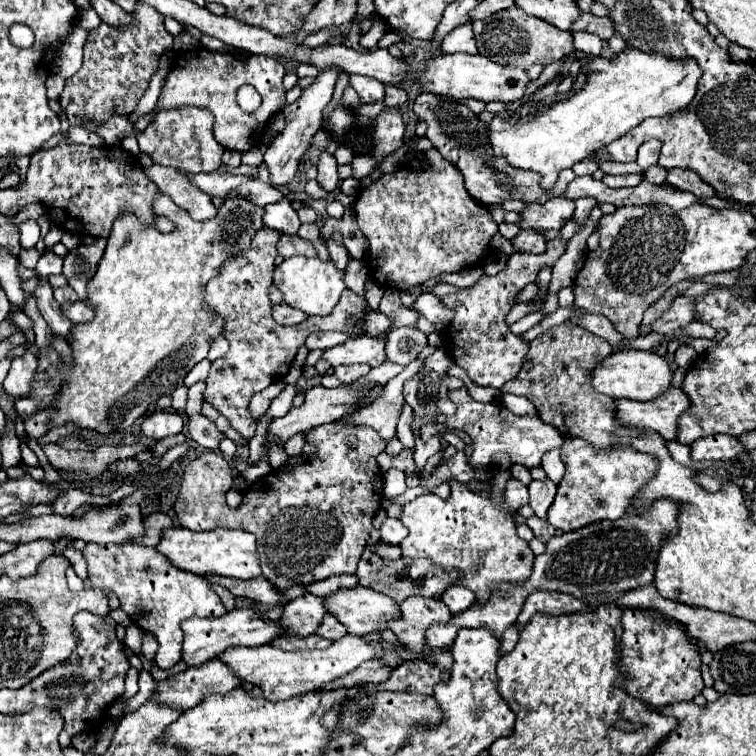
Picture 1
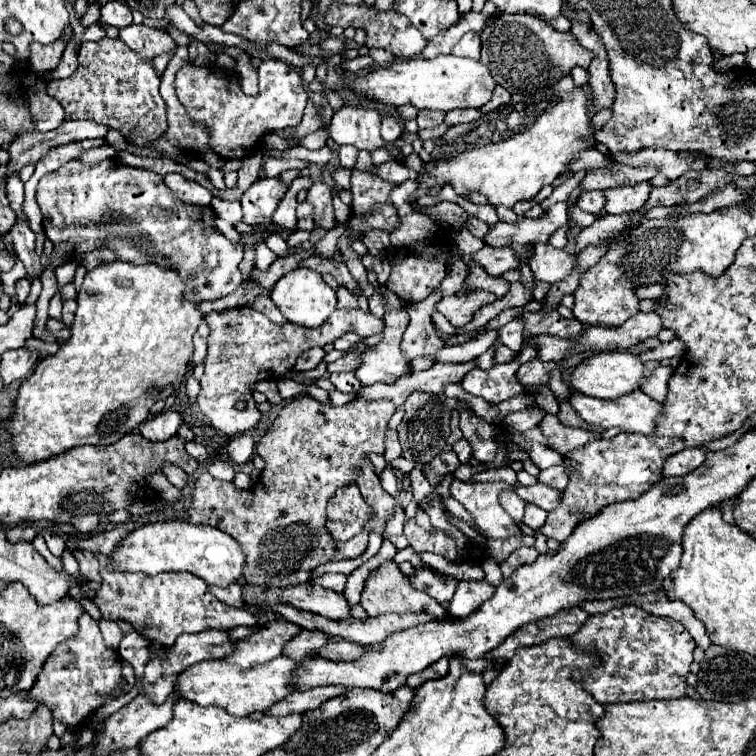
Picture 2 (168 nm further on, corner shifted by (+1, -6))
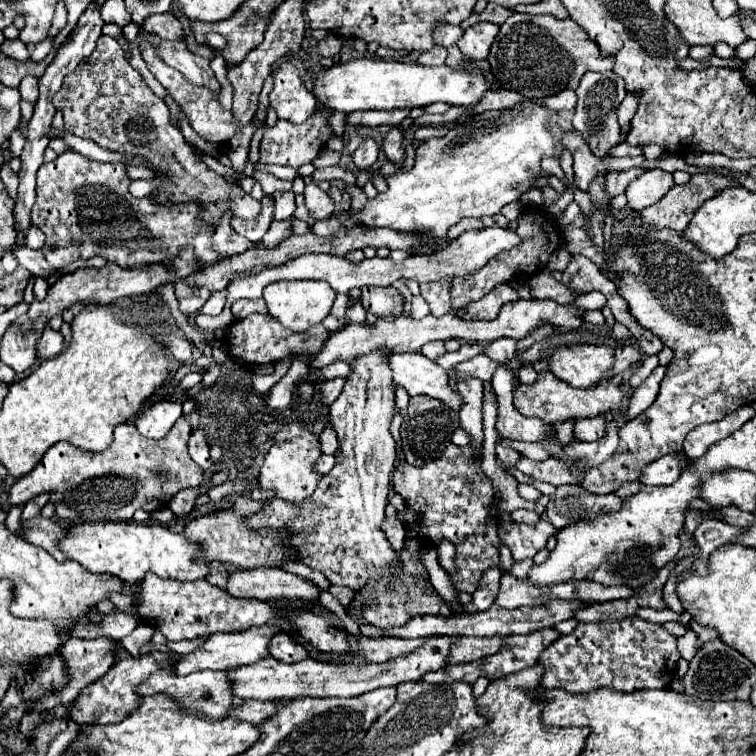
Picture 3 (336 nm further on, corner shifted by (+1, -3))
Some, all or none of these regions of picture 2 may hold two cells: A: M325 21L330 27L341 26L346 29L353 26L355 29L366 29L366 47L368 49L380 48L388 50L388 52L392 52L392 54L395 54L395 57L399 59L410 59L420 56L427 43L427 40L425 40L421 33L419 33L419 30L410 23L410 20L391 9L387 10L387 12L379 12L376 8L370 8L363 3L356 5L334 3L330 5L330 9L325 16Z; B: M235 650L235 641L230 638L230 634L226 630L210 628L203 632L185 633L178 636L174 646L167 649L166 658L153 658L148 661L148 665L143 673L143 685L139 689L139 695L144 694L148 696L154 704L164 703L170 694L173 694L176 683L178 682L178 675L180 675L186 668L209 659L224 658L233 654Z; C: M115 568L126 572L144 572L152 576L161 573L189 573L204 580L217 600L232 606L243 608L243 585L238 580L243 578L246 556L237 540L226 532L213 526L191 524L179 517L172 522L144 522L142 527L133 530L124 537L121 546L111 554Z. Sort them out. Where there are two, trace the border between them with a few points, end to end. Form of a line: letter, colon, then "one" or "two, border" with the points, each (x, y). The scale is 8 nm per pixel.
A: one
B: one
C: two, border (237, 582), (234, 581), (226, 586), (209, 587)

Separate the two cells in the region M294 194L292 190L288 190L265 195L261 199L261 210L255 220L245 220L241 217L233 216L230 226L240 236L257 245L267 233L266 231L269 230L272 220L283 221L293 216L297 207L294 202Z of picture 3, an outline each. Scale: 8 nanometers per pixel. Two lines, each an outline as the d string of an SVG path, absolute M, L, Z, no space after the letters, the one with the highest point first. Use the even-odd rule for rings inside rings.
M292 190L288 191L276 191L269 195L270 198L273 198L274 213L273 220L283 221L284 219L290 219L294 210L296 209L295 205L295 193Z
M265 195L261 199L261 210L258 217L255 220L245 220L241 217L233 216L230 221L230 226L236 233L239 233L243 238L255 243L260 243L262 237L264 237L266 231L269 230L270 223L273 220L274 205L273 198L269 195Z

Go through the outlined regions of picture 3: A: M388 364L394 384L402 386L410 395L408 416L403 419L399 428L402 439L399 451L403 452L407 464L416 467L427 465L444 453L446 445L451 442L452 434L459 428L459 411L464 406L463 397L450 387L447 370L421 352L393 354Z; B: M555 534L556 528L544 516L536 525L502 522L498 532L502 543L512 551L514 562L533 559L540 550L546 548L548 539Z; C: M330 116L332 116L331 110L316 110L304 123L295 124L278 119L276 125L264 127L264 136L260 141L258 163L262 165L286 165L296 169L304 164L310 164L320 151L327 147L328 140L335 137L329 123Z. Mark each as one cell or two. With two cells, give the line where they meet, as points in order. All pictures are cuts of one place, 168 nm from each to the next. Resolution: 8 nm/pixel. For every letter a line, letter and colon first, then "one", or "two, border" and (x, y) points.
A: two, border (410, 396), (426, 394), (433, 398), (438, 398), (458, 412)
B: one
C: one

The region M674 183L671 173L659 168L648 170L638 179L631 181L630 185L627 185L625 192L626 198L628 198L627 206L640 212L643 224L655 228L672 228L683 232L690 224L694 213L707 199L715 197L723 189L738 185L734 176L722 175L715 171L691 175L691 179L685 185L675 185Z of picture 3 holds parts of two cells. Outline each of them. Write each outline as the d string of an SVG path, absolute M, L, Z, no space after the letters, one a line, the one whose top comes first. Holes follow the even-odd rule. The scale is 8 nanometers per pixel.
M659 168L648 170L627 185L625 192L626 198L628 198L627 206L636 212L641 212L656 205L671 191L672 187L675 187L674 183L671 173Z
M715 171L694 174L691 175L691 179L688 183L672 187L671 191L669 191L659 203L641 211L640 216L643 219L643 224L650 225L651 227L672 228L676 231L683 232L686 230L686 227L688 227L688 224L690 224L694 213L696 213L707 199L715 197L715 195L717 195L719 191L723 191L723 189L736 185L738 185L738 183L735 177L730 174L722 175Z

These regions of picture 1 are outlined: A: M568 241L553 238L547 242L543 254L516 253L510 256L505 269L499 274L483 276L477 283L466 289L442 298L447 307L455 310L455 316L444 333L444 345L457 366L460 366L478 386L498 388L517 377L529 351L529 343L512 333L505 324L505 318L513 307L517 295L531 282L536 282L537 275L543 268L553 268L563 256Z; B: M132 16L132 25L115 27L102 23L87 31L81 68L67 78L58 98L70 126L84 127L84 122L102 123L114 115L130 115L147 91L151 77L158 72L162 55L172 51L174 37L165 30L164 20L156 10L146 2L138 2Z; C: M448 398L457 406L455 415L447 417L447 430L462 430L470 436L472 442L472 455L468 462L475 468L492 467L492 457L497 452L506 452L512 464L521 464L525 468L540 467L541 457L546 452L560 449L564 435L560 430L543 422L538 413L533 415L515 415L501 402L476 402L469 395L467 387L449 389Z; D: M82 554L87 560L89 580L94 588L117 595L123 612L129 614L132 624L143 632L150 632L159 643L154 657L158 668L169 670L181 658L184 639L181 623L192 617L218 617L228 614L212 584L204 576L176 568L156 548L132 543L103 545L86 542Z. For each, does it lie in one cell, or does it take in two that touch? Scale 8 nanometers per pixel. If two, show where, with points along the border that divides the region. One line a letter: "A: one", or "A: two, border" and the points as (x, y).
A: one
B: one
C: one
D: one

